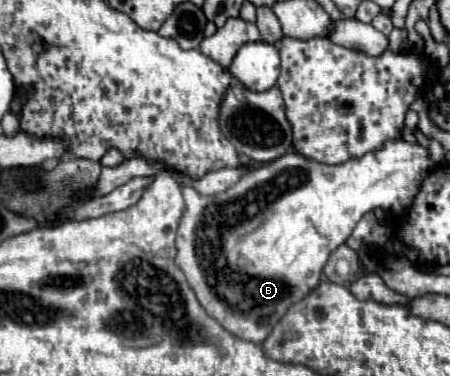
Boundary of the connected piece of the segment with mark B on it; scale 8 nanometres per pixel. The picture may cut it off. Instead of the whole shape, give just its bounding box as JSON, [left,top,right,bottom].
[174,136,434,344]

